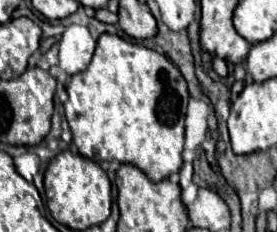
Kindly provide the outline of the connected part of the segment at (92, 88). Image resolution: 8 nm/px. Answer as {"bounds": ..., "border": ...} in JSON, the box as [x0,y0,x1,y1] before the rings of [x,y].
{"bounds":[64,33,188,181],"border":[[[104,33],[92,63],[68,83],[64,115],[78,153],[96,163],[120,161],[142,169],[152,181],[168,179],[182,169],[184,117],[188,89],[178,67],[154,49]]]}

